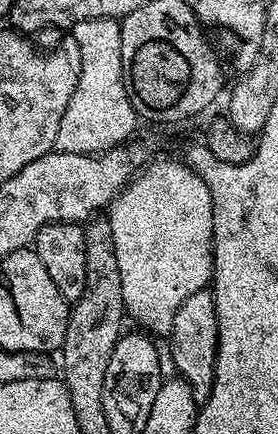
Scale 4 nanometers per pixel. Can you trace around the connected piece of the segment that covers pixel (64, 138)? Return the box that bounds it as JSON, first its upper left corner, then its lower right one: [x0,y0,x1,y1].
[55,18,138,154]

